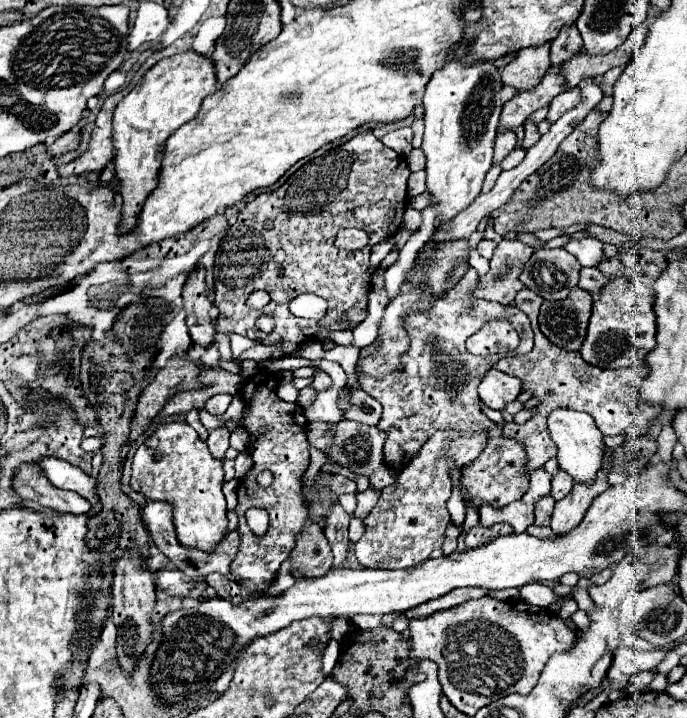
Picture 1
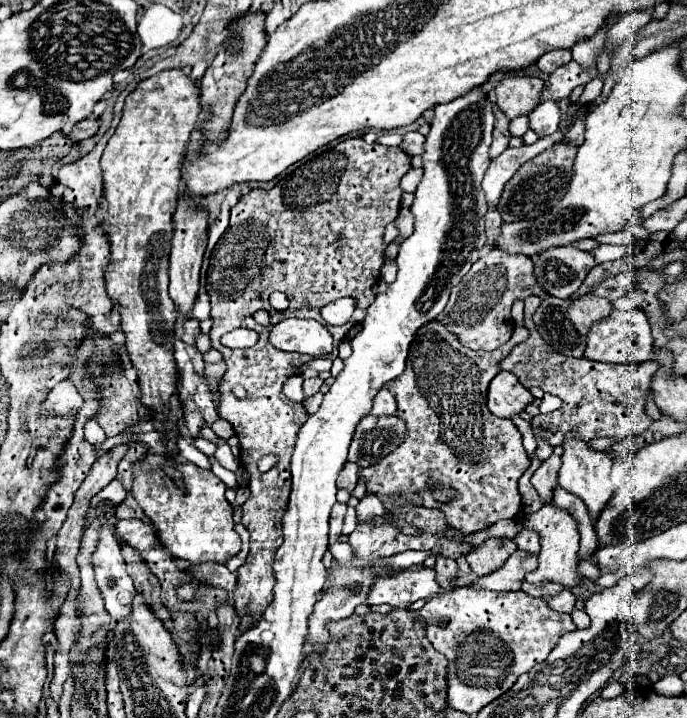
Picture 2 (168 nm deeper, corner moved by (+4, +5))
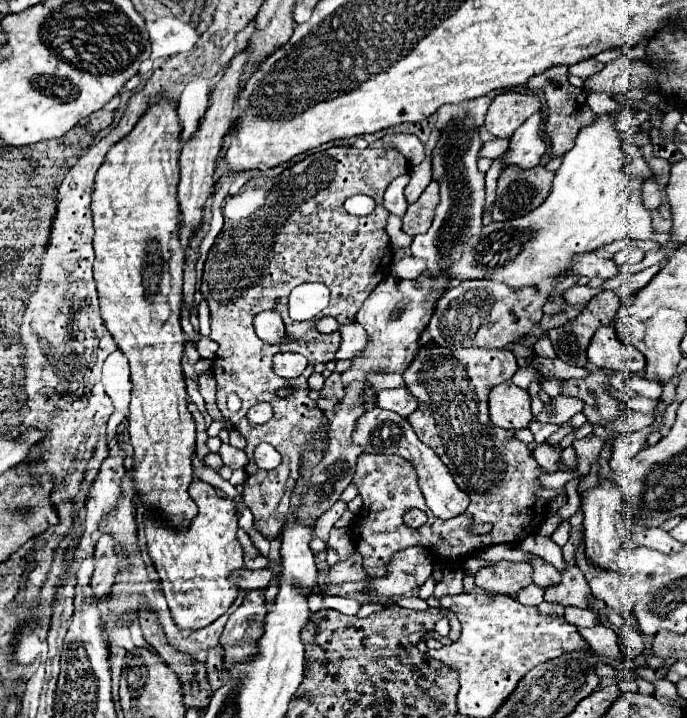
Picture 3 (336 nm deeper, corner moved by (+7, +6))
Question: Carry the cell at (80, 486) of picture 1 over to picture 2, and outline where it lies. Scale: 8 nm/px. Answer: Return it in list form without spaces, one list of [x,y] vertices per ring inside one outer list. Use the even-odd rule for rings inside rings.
[[[110,513],[106,525],[100,529],[100,543],[94,553],[94,569],[106,611],[114,621],[118,621],[126,619],[130,613],[136,589],[130,575],[126,573],[126,561],[120,553],[120,543],[114,537],[114,523],[116,517]]]

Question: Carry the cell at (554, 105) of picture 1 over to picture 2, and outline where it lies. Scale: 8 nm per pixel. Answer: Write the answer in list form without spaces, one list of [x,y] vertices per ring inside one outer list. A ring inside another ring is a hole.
[[[542,101],[530,115],[530,129],[538,135],[538,137],[546,137],[552,135],[556,131],[556,127],[560,125],[560,109],[554,101]]]

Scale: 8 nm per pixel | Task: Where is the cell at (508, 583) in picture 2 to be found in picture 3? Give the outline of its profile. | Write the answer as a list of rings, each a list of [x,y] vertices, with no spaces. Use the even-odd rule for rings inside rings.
[[[529,585],[525,588],[521,588],[515,596],[521,604],[529,604],[529,606],[537,606],[543,602],[543,588],[537,585]]]

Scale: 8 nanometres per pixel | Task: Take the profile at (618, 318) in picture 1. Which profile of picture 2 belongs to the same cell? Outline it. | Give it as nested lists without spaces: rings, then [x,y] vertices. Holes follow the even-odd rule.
[[[612,311],[608,319],[600,319],[590,327],[584,357],[604,363],[644,363],[652,357],[652,349],[654,339],[644,311]]]

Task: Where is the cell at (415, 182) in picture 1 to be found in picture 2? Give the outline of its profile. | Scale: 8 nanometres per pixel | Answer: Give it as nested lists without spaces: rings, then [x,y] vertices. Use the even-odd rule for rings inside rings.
[[[410,169],[404,177],[402,177],[402,191],[406,193],[416,193],[418,183],[422,181],[422,169]]]

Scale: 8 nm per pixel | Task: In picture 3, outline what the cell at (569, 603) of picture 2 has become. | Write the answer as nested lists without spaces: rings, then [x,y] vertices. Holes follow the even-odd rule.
[[[565,606],[565,620],[573,626],[597,626],[599,616],[593,610],[577,608],[577,606]]]

